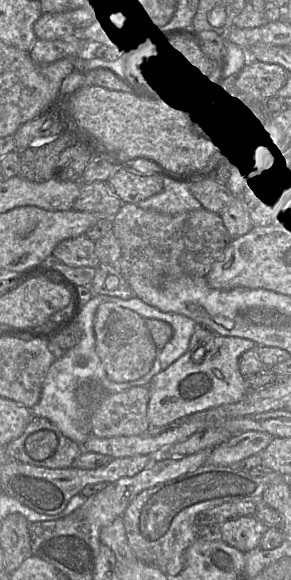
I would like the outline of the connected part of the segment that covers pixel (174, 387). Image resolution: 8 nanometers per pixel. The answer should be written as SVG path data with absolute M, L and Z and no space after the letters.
M215 336L212 349L201 360L197 357L199 352L195 352L192 356L191 350L188 349L168 368L156 374L147 386L150 393L147 410L150 427L166 426L192 414L225 404L233 404L243 399L249 390L247 379L239 371L238 360L244 352L252 350L256 346L257 344L249 339Z

